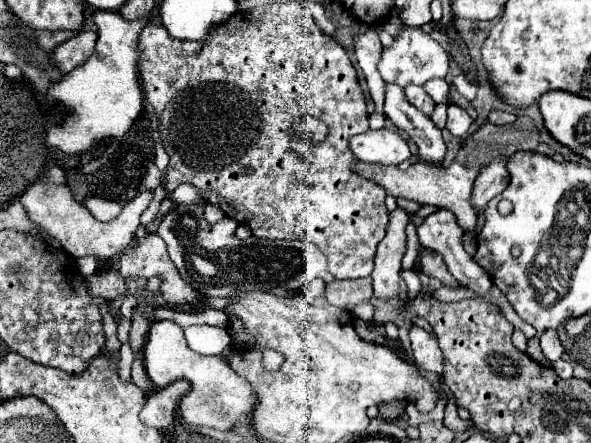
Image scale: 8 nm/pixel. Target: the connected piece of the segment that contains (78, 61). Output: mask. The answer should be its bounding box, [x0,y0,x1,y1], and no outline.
[54,31,98,73]

